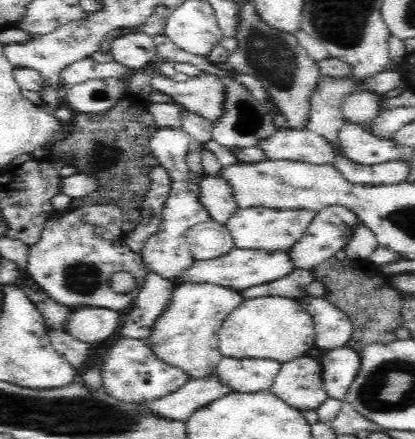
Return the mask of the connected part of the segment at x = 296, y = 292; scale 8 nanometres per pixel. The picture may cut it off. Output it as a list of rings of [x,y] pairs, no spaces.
[[[303,269],[291,270],[285,277],[280,277],[269,283],[255,285],[240,292],[243,300],[265,296],[281,296],[297,299],[306,294],[307,286],[313,281],[309,271]]]

